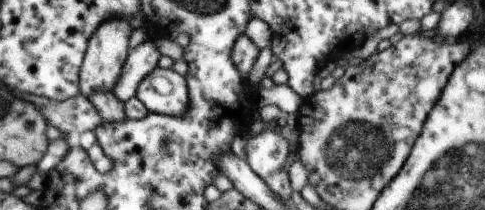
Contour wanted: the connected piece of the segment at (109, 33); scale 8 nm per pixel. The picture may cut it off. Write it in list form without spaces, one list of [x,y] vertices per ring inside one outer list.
[[[123,17],[107,19],[95,35],[88,41],[87,55],[84,56],[83,67],[80,69],[80,94],[83,97],[91,97],[95,91],[113,91],[121,79],[121,72],[124,69],[125,60],[128,59],[130,51],[129,39],[131,25]]]

